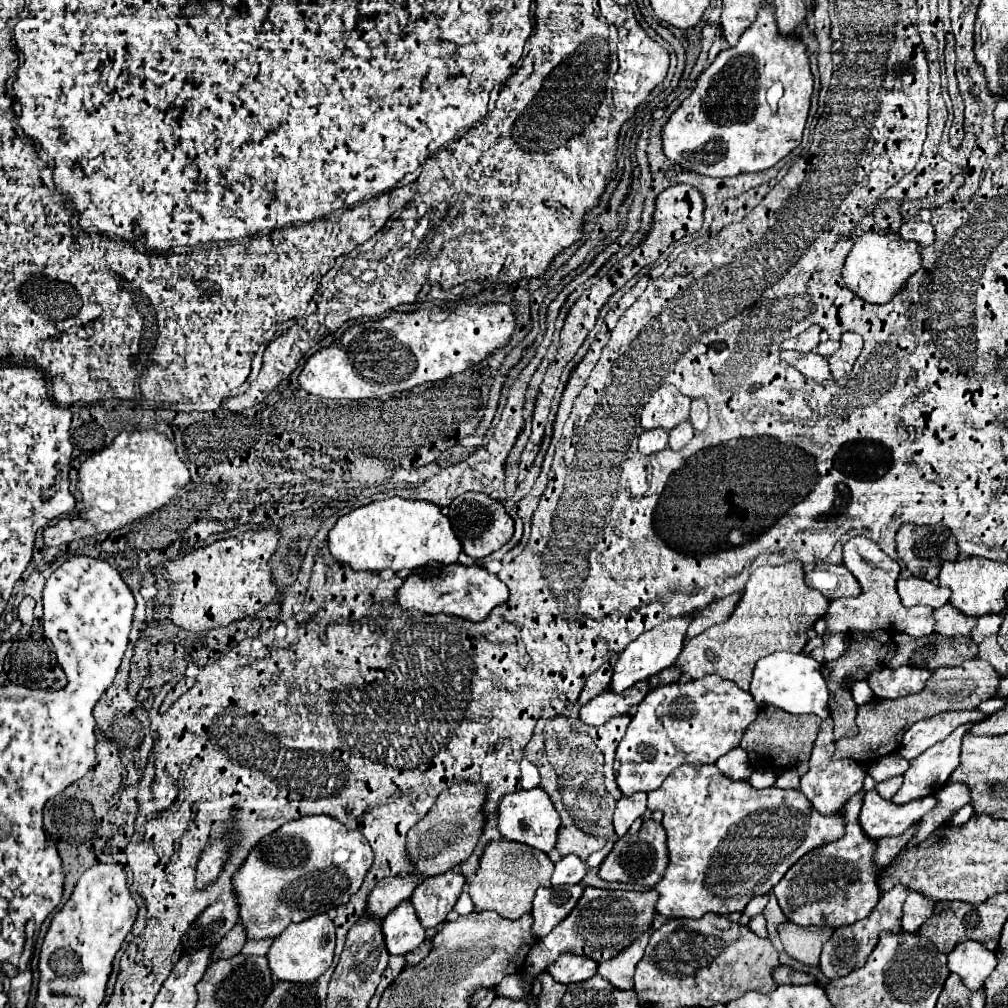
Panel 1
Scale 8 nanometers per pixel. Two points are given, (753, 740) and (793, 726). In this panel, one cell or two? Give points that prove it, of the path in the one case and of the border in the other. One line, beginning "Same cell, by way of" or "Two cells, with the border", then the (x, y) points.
Same cell, by way of (773, 737)

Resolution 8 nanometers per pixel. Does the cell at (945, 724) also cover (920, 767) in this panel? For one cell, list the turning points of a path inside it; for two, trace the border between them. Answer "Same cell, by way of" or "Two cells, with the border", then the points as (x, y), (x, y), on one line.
Two cells, with the border (909, 762), (920, 755), (920, 753), (926, 751), (926, 749), (932, 747), (932, 745), (947, 739), (957, 728), (971, 724)

